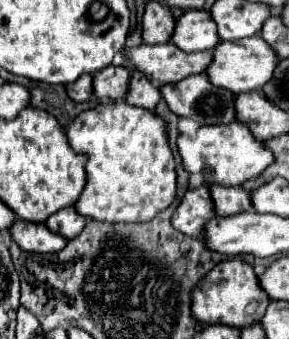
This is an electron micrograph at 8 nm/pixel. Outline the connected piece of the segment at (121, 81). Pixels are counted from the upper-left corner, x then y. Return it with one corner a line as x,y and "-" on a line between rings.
108,65
102,71
94,73
94,95
98,99
122,99
128,91
128,81
130,81
130,71
126,67
114,67

